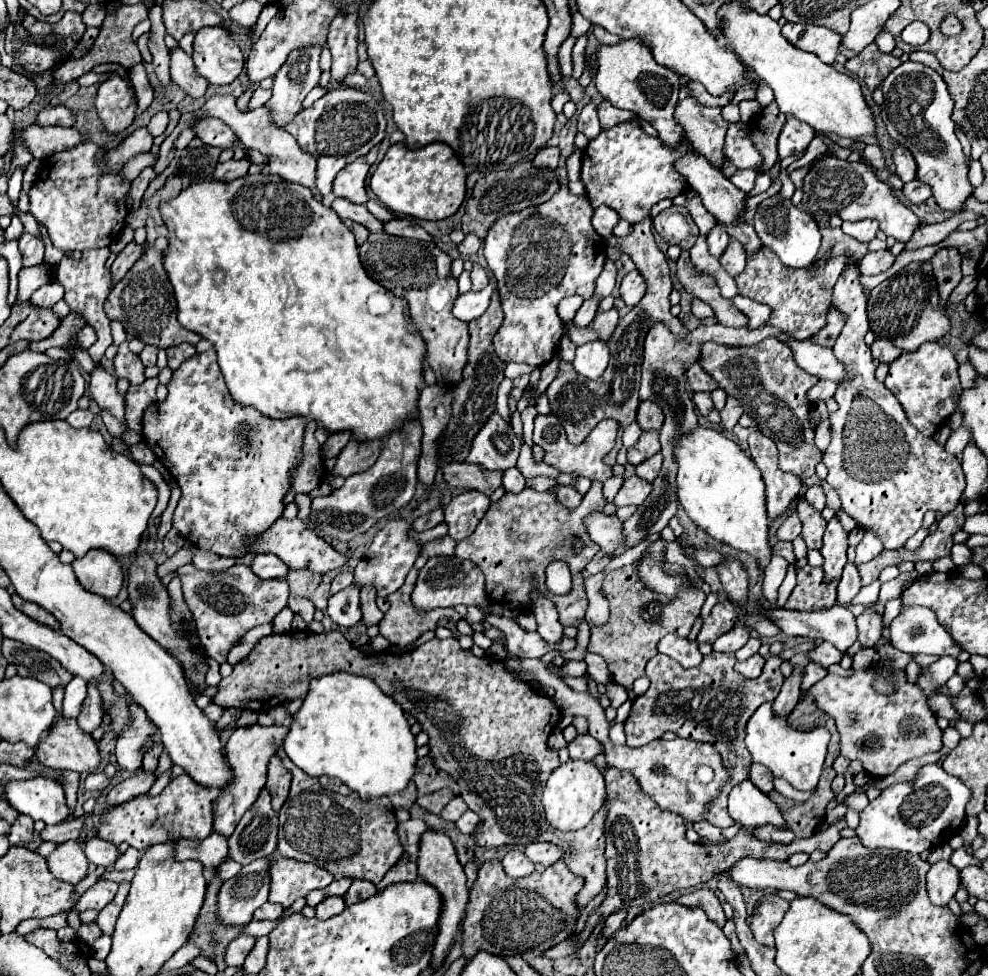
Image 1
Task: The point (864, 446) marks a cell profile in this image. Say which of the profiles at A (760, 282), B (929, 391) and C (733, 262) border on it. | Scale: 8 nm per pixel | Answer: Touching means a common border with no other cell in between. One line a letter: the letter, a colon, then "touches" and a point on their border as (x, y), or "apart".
A: touches (839, 275)
B: touches (904, 412)
C: apart

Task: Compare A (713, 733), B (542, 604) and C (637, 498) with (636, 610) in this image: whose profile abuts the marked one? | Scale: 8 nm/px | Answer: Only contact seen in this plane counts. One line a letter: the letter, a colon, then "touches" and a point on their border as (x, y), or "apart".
A: touches (648, 662)
B: apart
C: apart

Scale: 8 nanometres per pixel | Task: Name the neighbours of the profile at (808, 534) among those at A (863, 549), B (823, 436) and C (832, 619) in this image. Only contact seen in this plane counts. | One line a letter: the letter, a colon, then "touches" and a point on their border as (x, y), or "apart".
A: apart
B: apart
C: apart

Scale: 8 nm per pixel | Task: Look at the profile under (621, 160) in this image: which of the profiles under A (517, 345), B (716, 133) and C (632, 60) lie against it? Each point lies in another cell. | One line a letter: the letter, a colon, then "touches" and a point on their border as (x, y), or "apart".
A: touches (589, 201)
B: touches (691, 143)
C: touches (669, 145)

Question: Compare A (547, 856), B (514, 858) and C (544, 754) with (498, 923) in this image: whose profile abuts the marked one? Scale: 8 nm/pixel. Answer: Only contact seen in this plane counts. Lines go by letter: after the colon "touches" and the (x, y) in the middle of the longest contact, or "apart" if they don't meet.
A: touches (553, 863)
B: touches (512, 877)
C: touches (580, 888)

